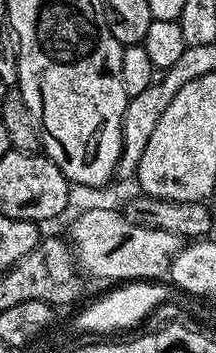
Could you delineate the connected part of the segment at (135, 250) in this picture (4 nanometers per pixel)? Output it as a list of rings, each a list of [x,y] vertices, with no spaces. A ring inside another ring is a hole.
[[[95,206],[72,220],[69,245],[75,256],[76,267],[84,275],[116,278],[115,282],[122,284],[162,279],[170,271],[171,262],[179,255],[181,239],[173,232],[156,230],[130,220],[122,209]]]

